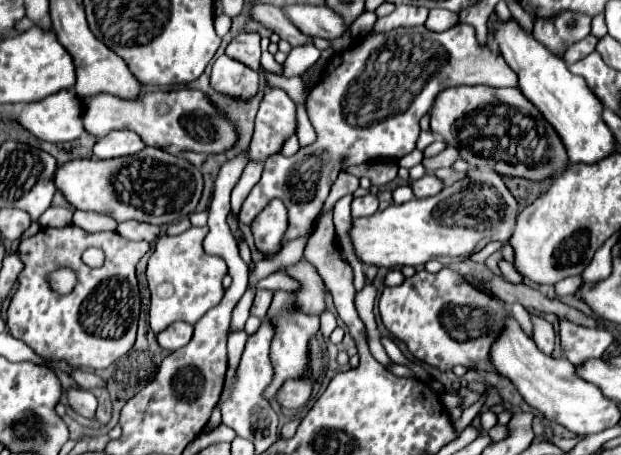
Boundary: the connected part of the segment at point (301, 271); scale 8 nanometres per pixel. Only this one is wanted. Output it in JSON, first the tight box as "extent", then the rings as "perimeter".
{"extent":[287,259,325,315],"perimeter":[[[301,259],[297,265],[287,267],[287,273],[301,283],[301,291],[297,291],[297,303],[303,307],[303,311],[311,315],[321,315],[325,311],[325,291],[323,279],[315,271],[315,267]]]}

